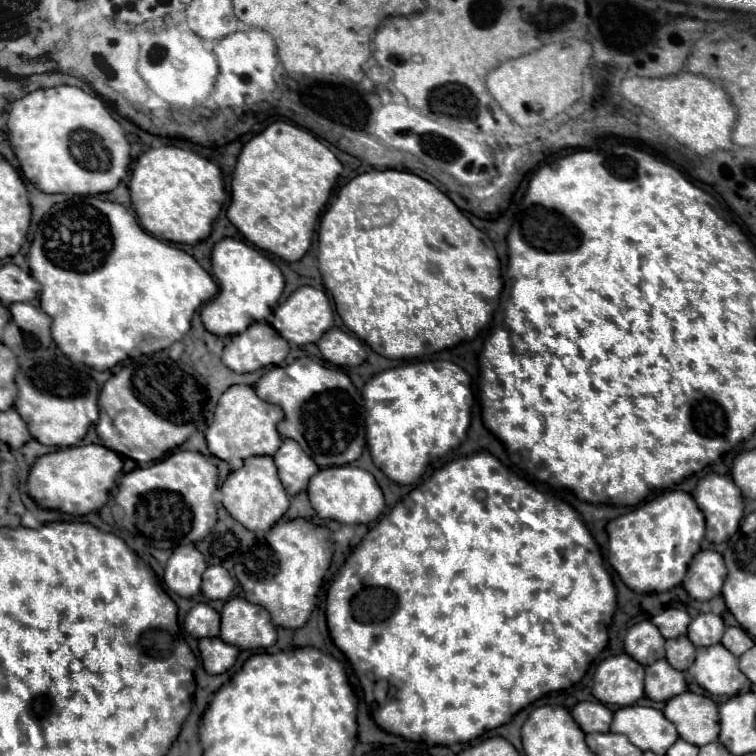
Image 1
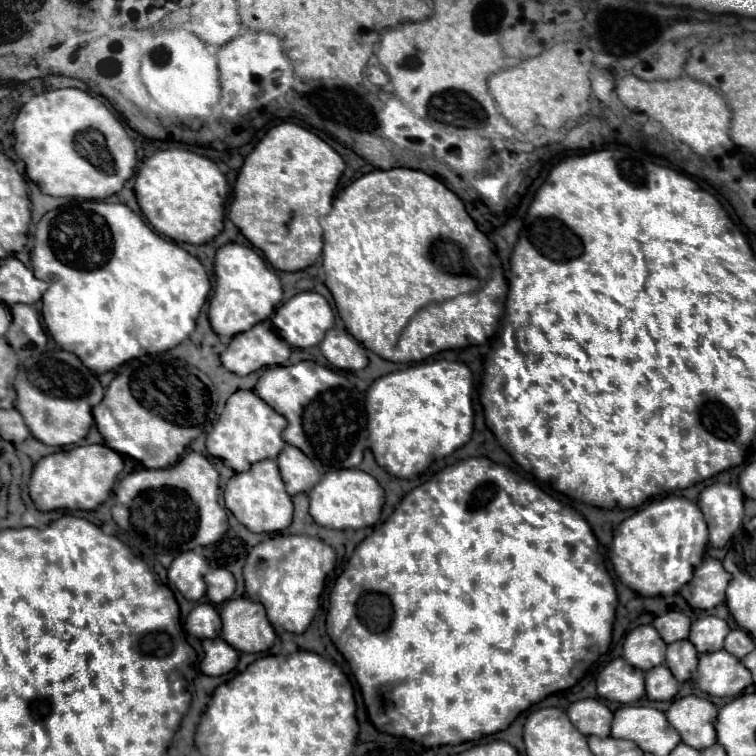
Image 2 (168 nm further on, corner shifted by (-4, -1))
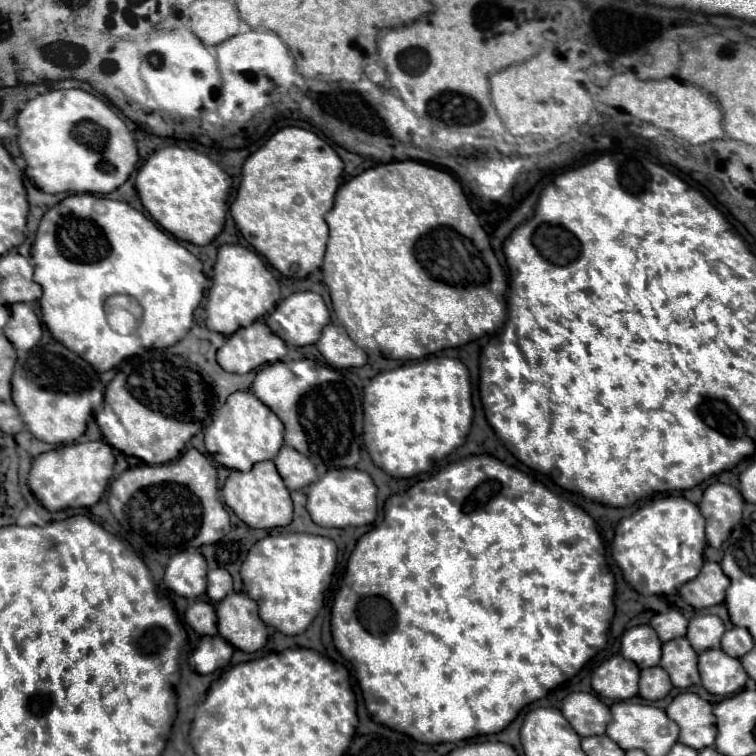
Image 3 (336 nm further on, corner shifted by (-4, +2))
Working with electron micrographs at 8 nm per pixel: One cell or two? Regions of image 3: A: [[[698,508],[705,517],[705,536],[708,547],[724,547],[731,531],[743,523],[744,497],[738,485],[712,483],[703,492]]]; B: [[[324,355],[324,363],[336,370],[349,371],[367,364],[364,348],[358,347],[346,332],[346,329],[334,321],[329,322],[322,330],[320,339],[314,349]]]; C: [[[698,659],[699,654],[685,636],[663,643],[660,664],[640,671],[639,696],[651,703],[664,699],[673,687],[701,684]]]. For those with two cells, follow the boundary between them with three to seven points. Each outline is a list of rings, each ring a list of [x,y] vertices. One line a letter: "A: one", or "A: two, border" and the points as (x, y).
A: one
B: one
C: two, border (659, 666), (667, 673), (673, 686)

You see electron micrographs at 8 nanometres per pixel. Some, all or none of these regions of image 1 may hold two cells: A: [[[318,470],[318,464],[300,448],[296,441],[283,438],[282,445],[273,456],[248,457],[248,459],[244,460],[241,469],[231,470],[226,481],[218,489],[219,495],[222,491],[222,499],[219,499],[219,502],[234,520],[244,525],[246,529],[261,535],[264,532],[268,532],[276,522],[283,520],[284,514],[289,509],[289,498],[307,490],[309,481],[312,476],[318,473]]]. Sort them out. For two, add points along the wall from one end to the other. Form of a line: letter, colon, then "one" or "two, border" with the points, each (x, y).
A: two, border (273, 456), (272, 460), (277, 476), (290, 496)

